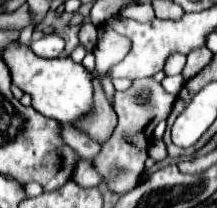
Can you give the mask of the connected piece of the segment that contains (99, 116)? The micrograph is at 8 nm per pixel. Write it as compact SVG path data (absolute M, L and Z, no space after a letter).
M94 74L94 104L92 104L92 112L88 116L84 116L82 120L76 120L74 128L78 128L80 132L88 134L92 140L104 144L112 136L116 124L118 124L118 116L116 116L110 100L104 94L100 78Z

